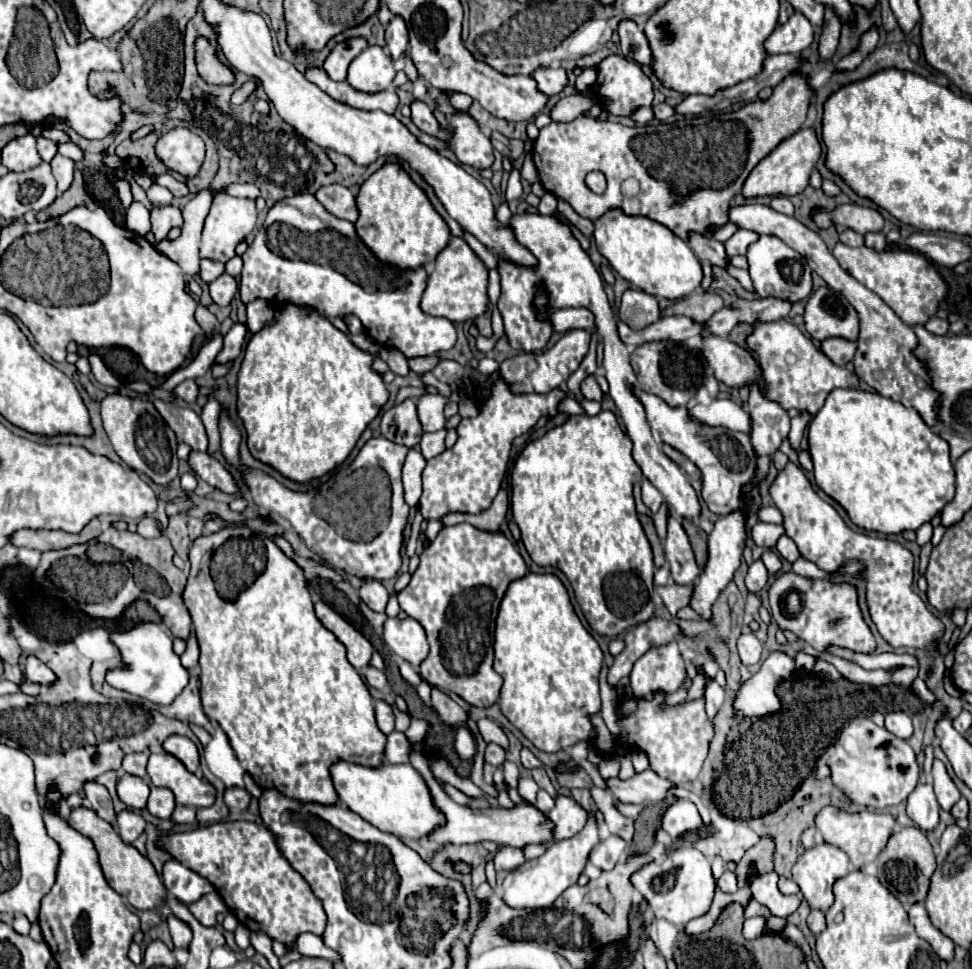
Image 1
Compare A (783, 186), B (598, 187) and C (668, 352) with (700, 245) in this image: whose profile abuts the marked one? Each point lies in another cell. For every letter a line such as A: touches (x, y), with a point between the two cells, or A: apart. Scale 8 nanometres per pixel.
A: apart
B: apart
C: apart

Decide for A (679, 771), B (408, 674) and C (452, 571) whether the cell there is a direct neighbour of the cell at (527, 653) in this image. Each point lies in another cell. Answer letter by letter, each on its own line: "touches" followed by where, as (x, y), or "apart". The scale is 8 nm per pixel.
A: touches (591, 719)
B: apart
C: touches (493, 637)

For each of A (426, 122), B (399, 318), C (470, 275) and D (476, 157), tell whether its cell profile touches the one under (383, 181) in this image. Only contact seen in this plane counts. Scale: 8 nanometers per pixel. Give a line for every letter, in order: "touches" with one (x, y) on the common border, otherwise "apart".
A: apart
B: touches (378, 259)
C: touches (441, 250)
D: apart

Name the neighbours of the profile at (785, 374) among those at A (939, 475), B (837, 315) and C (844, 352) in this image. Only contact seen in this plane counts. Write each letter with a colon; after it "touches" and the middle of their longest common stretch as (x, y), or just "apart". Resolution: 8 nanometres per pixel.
A: touches (829, 394)
B: touches (809, 335)
C: touches (827, 357)

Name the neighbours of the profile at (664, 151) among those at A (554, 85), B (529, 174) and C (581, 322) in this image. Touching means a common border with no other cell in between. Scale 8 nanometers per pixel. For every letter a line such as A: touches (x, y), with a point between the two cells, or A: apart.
A: apart
B: touches (535, 166)
C: apart

